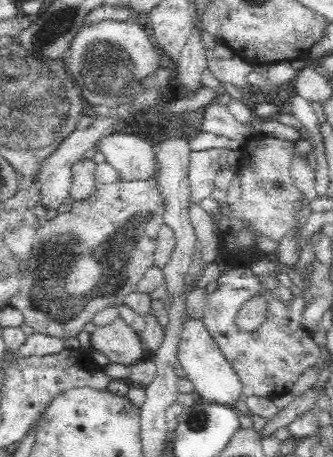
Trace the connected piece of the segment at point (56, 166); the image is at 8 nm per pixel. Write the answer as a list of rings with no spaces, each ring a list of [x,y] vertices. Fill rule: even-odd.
[[[95,116],[93,121],[93,127],[89,126],[89,129],[81,129],[77,127],[67,138],[63,139],[63,142],[59,144],[59,149],[53,153],[42,165],[42,171],[39,173],[37,179],[37,188],[39,188],[39,201],[38,205],[45,207],[47,210],[57,210],[61,204],[67,201],[70,195],[70,186],[72,183],[71,167],[75,165],[75,162],[79,161],[83,155],[93,147],[97,147],[99,141],[107,134],[117,130],[119,119],[115,117]]]

